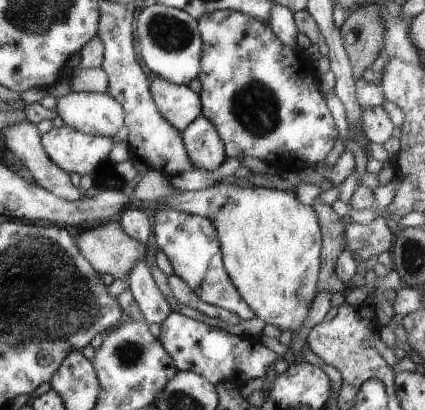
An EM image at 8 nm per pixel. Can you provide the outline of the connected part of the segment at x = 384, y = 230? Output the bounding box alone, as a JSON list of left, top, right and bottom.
[344,217,395,264]

